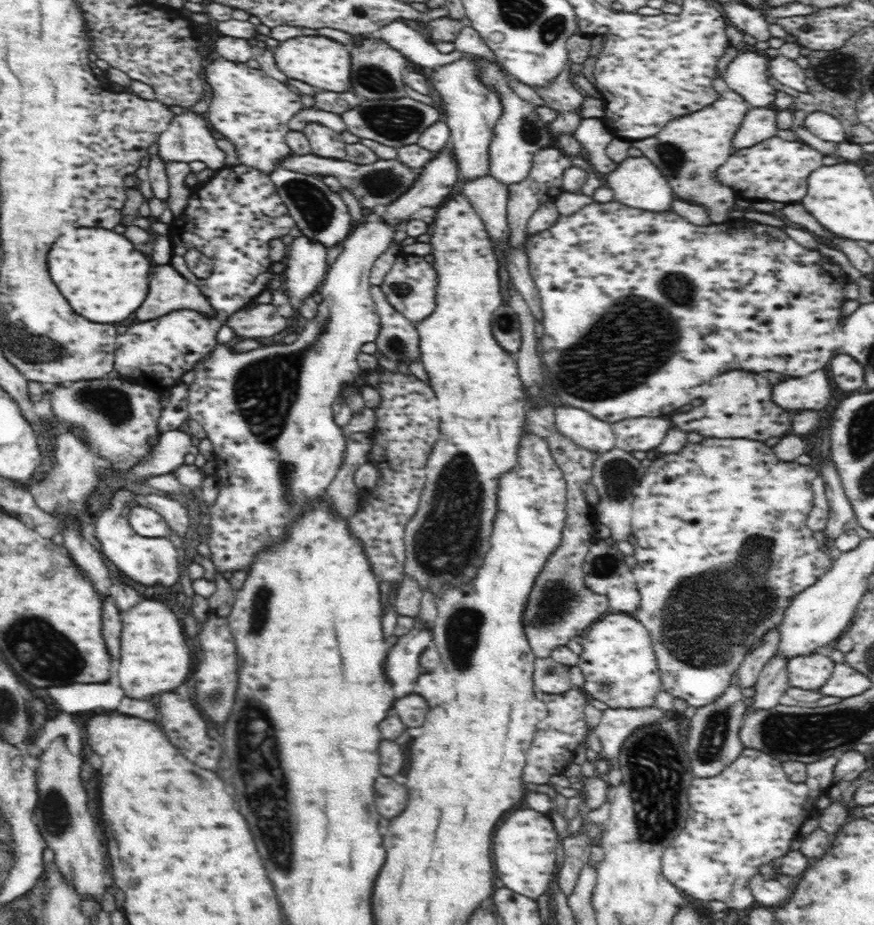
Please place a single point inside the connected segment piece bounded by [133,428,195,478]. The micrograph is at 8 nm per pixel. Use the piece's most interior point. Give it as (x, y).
(175, 444)

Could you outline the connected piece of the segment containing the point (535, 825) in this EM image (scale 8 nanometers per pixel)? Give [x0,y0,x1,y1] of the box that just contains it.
[492,808,559,901]

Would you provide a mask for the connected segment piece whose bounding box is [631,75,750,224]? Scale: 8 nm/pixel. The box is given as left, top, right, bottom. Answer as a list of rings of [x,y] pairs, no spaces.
[[[716,75],[712,82],[713,87],[718,91],[718,98],[711,105],[676,117],[668,121],[659,133],[631,143],[632,146],[642,150],[643,156],[656,164],[656,168],[660,169],[664,178],[668,178],[668,184],[672,186],[678,198],[706,206],[712,222],[718,224],[726,220],[730,210],[734,210],[736,194],[730,188],[718,186],[718,182],[714,182],[712,176],[716,166],[723,165],[728,156],[734,152],[732,142],[750,108],[744,97],[730,89],[723,78],[720,79]]]

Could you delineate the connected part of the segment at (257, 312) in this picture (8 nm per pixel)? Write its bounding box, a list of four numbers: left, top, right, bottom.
[225,302,286,339]

